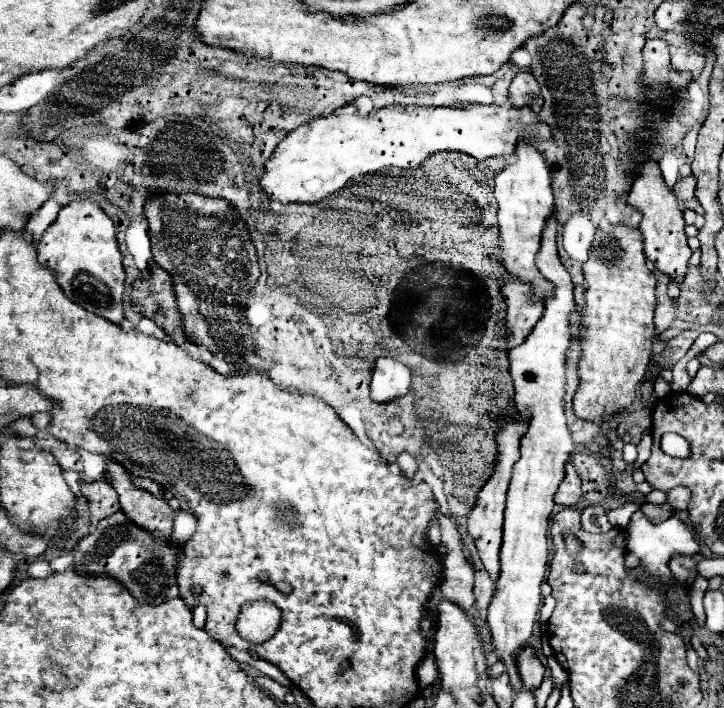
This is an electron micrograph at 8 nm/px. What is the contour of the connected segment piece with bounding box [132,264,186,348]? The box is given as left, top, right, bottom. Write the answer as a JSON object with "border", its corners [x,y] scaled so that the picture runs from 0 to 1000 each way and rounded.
{"border":[[[210,373],[207,384],[182,401],[182,429],[196,446],[213,452],[221,463],[227,463],[229,475],[240,486],[254,492],[254,449],[243,429],[238,390],[227,379]]]}

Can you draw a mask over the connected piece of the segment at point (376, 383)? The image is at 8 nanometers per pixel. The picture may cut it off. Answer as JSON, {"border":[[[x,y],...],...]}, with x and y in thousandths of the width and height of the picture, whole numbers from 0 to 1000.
{"border":[[[539,503],[519,506],[517,531],[511,542],[514,562],[519,568],[536,568],[558,559],[566,551],[566,540],[569,540],[569,523],[561,514]]]}

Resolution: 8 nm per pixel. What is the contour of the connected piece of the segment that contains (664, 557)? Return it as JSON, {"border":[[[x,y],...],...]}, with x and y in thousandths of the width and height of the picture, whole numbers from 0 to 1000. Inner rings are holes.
{"border":[[[881,720],[881,723],[876,723],[876,729],[867,740],[867,785],[865,785],[867,802],[890,799],[901,816],[912,816],[914,822],[928,819],[928,811],[923,805],[923,791],[928,782],[961,785],[964,777],[967,777],[967,771],[959,763],[959,754],[948,746],[948,740],[936,729],[925,729],[914,740],[898,740],[898,734]]]}

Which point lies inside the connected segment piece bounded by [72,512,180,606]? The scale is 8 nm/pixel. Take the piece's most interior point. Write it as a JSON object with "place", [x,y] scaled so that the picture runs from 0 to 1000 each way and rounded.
{"place":[162,775]}

